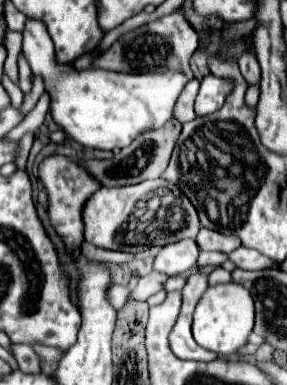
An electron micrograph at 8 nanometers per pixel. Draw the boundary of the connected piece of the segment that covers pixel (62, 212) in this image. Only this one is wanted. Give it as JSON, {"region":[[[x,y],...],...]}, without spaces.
{"region":[[[52,154],[46,156],[40,166],[38,166],[38,176],[48,192],[48,214],[50,214],[50,222],[54,226],[54,230],[64,238],[66,242],[66,250],[78,258],[80,256],[80,242],[82,242],[82,232],[84,232],[84,224],[82,224],[82,216],[80,210],[84,208],[84,200],[88,200],[88,196],[92,196],[92,192],[96,192],[102,184],[92,178],[92,174],[82,168],[74,158],[68,156],[60,156],[60,154]]]}

